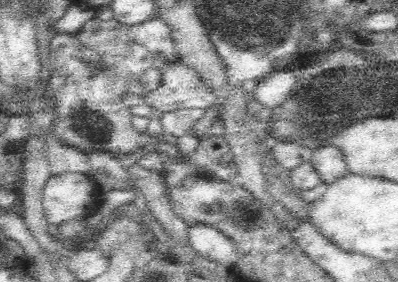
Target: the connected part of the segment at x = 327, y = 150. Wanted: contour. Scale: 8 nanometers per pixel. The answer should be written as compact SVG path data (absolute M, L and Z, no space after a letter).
M332 145L314 149L310 163L316 169L316 173L320 175L320 181L328 183L328 185L332 185L334 181L338 181L340 177L350 173L348 165L346 165L346 157L342 155L342 151L338 147L332 147Z

